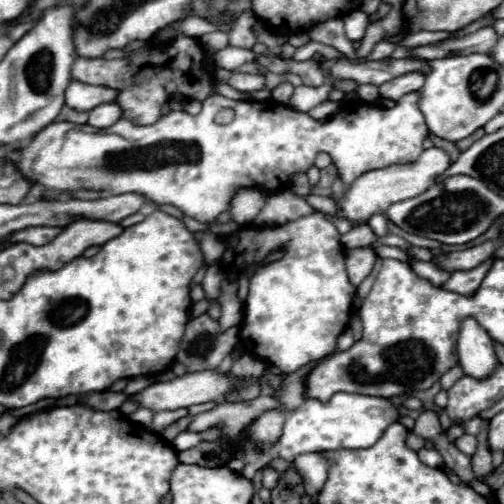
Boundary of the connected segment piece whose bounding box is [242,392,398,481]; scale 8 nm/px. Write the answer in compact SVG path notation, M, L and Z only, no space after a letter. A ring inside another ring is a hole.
M346 392L334 394L328 400L328 404L324 404L316 398L308 398L300 408L296 408L286 418L282 438L274 446L266 449L262 455L259 455L253 463L247 464L242 475L252 481L255 473L274 458L294 460L296 456L300 456L304 452L338 450L338 448L350 448L350 450L368 448L396 420L398 420L398 410L386 398L364 396L364 394L346 394Z

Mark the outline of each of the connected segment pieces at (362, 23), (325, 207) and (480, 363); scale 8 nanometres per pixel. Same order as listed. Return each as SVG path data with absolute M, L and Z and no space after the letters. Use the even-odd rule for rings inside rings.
M352 10L350 14L346 14L344 18L342 18L342 22L344 22L344 30L346 30L346 38L348 40L362 40L362 36L364 36L364 30L366 30L366 26L370 24L370 16L364 12L364 10Z
M308 194L308 196L306 196L306 202L308 202L310 206L314 206L316 210L320 210L320 212L326 212L326 214L332 214L332 216L336 216L336 214L338 214L334 200L332 200L332 198L328 198L328 196Z
M472 316L460 320L456 352L464 374L474 378L488 378L498 364L492 338Z

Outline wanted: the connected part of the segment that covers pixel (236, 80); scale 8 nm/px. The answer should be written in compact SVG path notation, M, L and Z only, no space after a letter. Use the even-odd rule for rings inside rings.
M234 72L232 78L228 80L228 84L236 90L242 90L242 92L254 92L256 88L264 88L266 84L266 78L262 74L238 74Z

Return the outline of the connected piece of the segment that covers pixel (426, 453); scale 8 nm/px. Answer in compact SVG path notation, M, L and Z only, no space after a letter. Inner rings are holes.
M423 447L418 451L418 456L424 464L430 467L441 467L443 466L443 459L440 453L435 448L425 448Z

